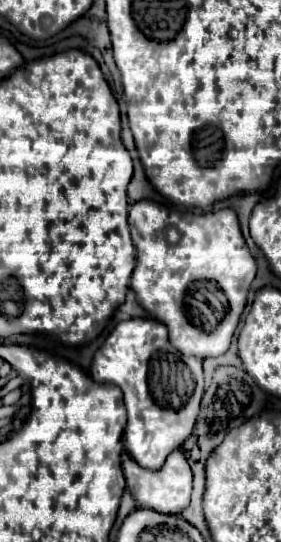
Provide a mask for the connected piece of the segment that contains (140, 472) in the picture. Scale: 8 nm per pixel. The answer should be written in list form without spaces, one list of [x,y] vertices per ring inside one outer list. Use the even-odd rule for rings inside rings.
[[[174,450],[166,458],[166,464],[160,470],[146,470],[146,468],[138,466],[130,456],[124,456],[122,470],[124,470],[124,478],[126,478],[126,488],[132,494],[132,498],[138,502],[140,508],[152,508],[160,514],[180,514],[190,504],[192,470],[190,470],[182,450]]]

